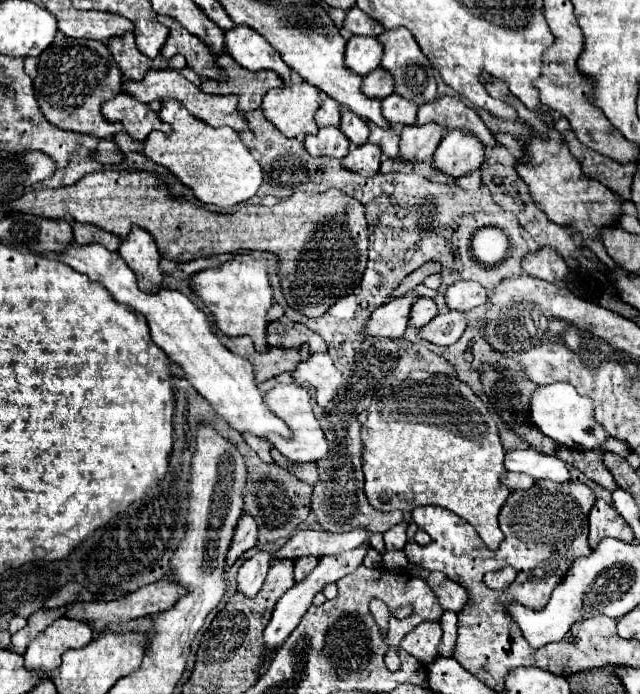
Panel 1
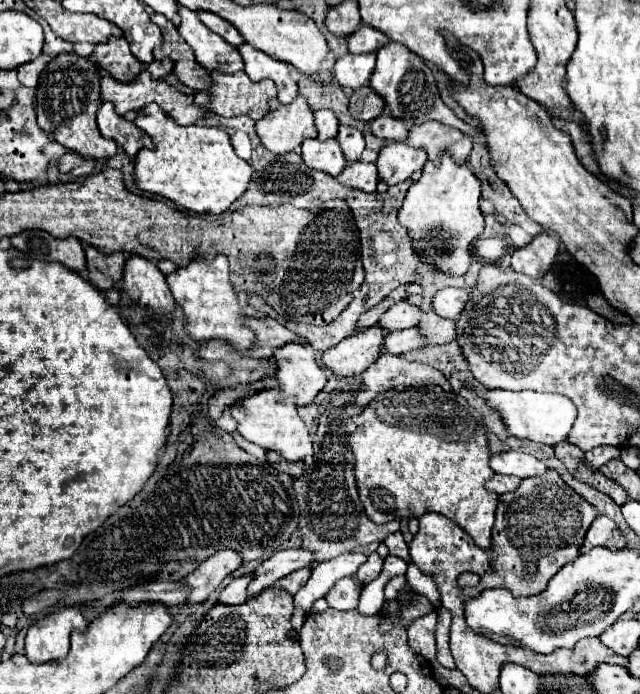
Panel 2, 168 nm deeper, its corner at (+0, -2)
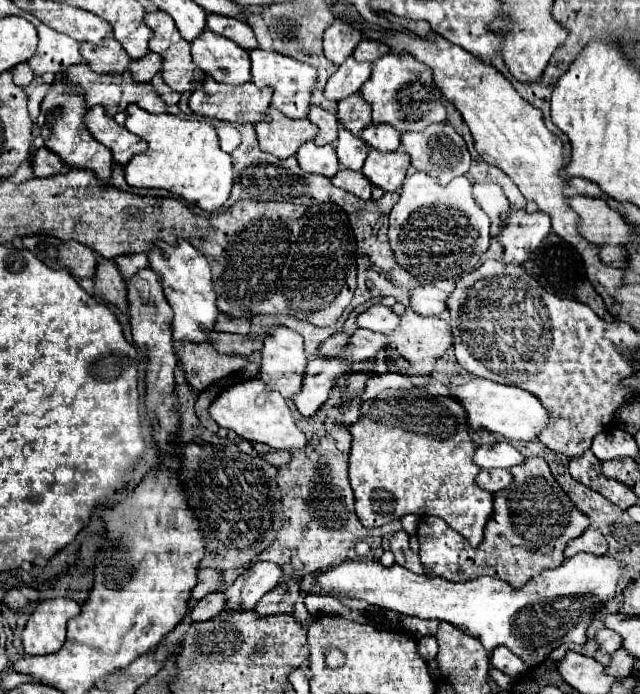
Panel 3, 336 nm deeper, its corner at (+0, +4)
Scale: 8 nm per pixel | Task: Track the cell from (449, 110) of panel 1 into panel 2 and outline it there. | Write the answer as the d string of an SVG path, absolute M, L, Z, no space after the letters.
M436 120L414 124L410 128L408 144L424 146L428 152L428 158L432 162L438 162L438 154L442 154L444 150L454 154L454 158L458 158L458 162L464 162L464 160L468 160L468 154L472 150L472 140L466 134L462 134L460 130L456 130L452 126L440 124Z

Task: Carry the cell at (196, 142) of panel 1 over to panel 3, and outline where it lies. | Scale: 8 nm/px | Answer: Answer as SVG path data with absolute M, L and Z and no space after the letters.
M128 106L124 128L148 142L148 150L126 164L124 178L130 186L168 190L206 212L222 208L232 190L232 158L220 150L216 130L210 122L184 120L174 114L148 114L138 106Z

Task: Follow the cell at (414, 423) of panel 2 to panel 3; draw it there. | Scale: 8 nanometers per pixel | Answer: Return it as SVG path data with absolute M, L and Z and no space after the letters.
M420 390L420 398L416 400L412 400L408 392L390 400L372 398L360 404L358 422L350 424L348 432L352 434L350 484L356 500L356 516L364 528L384 526L406 514L440 516L450 528L462 534L472 548L482 542L484 526L492 514L492 494L476 484L480 472L472 460L476 444L466 432L466 416L462 416L460 404L454 404L448 396L428 396L424 390Z

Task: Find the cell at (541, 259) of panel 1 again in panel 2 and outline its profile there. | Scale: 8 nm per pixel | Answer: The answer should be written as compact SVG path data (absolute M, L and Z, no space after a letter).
M550 234L536 236L528 246L514 250L512 268L534 280L540 280L558 256L558 240Z

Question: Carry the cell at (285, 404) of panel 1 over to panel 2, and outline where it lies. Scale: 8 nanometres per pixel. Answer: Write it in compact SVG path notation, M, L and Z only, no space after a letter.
M270 388L270 390L262 390L262 392L256 392L254 396L246 398L244 406L246 406L246 412L242 414L242 410L234 410L234 418L238 420L238 432L246 440L250 440L266 450L278 452L288 462L298 462L298 460L304 460L306 456L314 454L312 434L298 414L298 406L296 406L294 398L284 398L284 396L280 396L278 390Z

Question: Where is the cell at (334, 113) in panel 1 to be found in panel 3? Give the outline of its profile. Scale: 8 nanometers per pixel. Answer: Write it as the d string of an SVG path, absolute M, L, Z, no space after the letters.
M310 106L310 114L308 120L312 124L318 126L318 136L314 138L316 146L326 146L326 144L334 144L336 136L338 136L338 120L336 114L332 114L330 110L324 110L320 106Z

